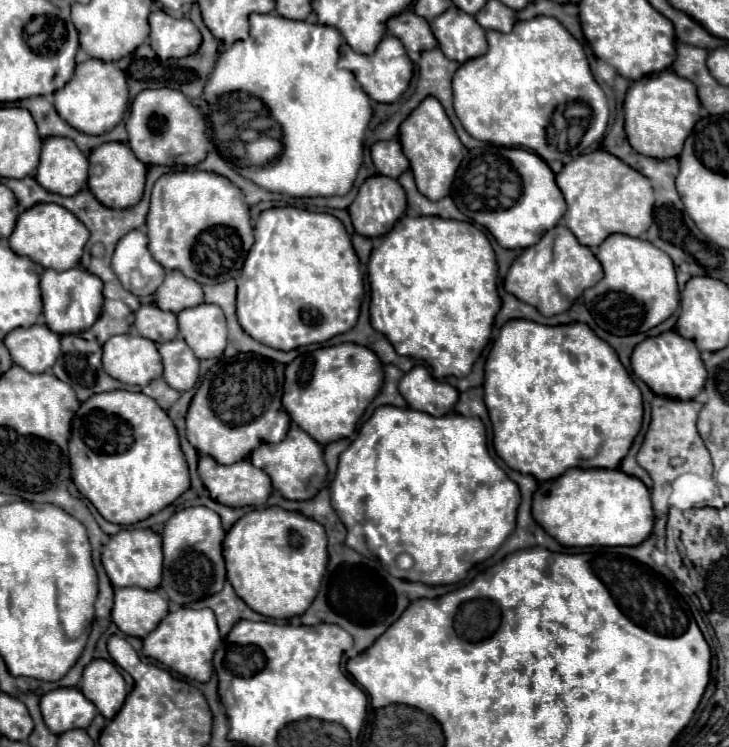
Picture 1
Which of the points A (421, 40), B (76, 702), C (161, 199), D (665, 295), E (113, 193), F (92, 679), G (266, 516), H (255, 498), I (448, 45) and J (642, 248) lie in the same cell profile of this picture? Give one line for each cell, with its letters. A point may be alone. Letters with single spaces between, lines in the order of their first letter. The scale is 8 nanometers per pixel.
A
B
C
D J
E
F
G
H
I

